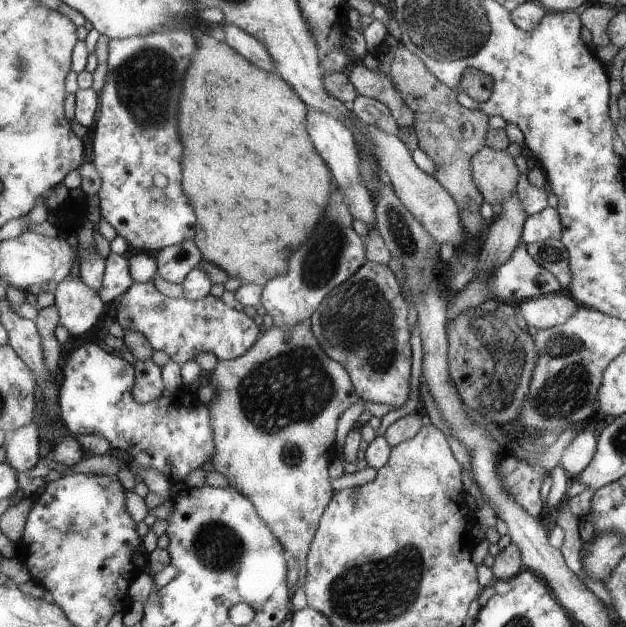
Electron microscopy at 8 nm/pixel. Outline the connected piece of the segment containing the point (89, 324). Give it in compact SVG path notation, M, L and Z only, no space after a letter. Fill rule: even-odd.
M67 275L57 283L54 305L60 315L60 324L73 337L89 333L106 314L100 293L91 289L79 276L72 279Z

